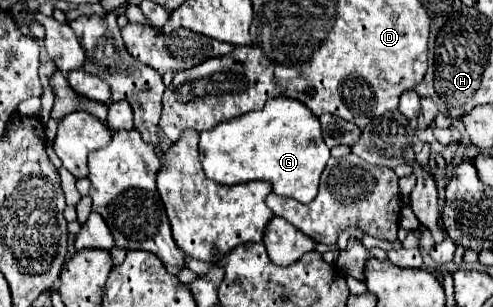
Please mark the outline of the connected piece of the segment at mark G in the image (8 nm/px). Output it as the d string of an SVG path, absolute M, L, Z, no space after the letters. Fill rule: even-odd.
M271 99L263 111L251 111L215 129L203 131L199 155L207 179L219 185L267 181L273 193L311 203L317 195L319 177L329 159L329 147L321 135L319 117L295 99Z

